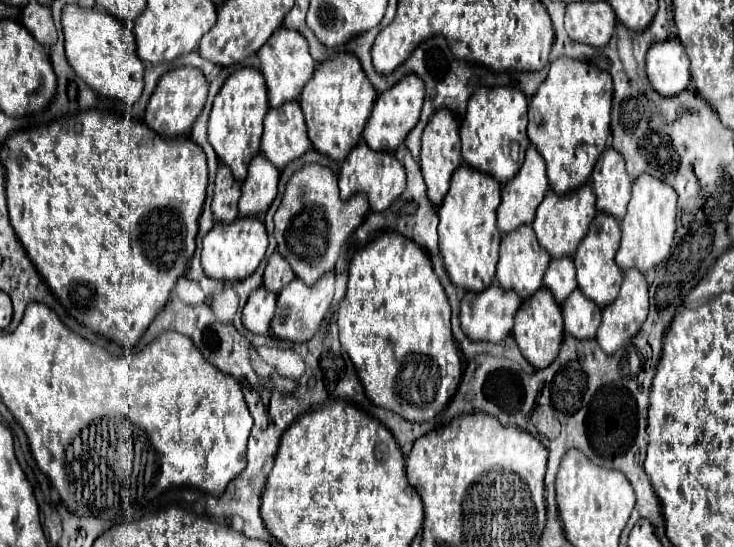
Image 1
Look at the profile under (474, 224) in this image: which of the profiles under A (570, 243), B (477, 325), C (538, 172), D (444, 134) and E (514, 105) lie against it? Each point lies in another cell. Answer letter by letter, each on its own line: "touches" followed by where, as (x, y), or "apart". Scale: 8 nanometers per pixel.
A: apart
B: touches (478, 291)
C: touches (496, 210)
D: touches (448, 184)
E: touches (483, 171)

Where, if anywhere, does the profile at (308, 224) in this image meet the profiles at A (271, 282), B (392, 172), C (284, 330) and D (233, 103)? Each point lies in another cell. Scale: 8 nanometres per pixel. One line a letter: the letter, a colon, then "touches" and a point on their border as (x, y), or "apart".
A: touches (287, 262)
B: touches (351, 195)
C: touches (316, 281)
D: apart

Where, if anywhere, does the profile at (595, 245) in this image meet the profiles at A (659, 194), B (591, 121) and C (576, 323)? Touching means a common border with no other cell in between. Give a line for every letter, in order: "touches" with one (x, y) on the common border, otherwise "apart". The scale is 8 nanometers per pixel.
A: touches (618, 247)
B: apart
C: touches (590, 297)

